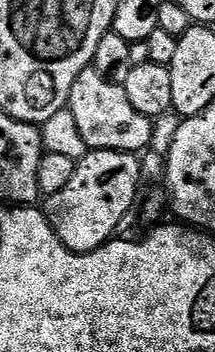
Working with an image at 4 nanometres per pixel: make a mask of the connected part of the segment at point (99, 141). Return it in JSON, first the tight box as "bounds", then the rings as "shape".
{"bounds":[67,66,154,154],"shape":[[[91,66],[79,74],[67,107],[71,114],[75,114],[75,123],[79,125],[79,134],[83,134],[86,149],[102,148],[112,152],[141,154],[153,140],[154,121],[131,106],[122,85],[107,82],[107,78],[100,76]]]}

